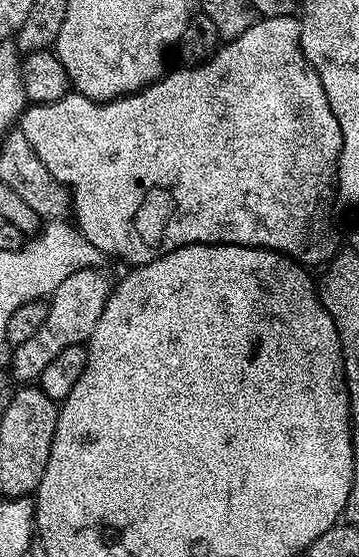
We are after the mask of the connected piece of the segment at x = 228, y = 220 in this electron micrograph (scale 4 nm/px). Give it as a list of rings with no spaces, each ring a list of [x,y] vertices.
[[[295,16],[256,19],[255,24],[245,30],[245,34],[226,41],[210,60],[194,66],[179,66],[176,72],[170,72],[160,76],[142,92],[123,96],[120,100],[100,102],[72,91],[52,104],[31,104],[24,108],[23,115],[17,121],[18,131],[29,138],[29,146],[37,150],[37,158],[45,162],[45,170],[67,185],[74,215],[79,215],[79,231],[85,234],[85,238],[89,238],[89,242],[93,242],[93,246],[97,246],[97,250],[103,252],[104,257],[116,256],[124,260],[127,266],[148,264],[190,244],[236,244],[246,248],[268,248],[283,256],[290,256],[304,266],[326,265],[337,252],[335,228],[331,225],[331,204],[333,208],[343,139],[341,126],[337,126],[337,118],[329,106],[329,98],[325,98],[325,86],[321,86],[317,70],[313,70],[299,46],[299,20]]]

